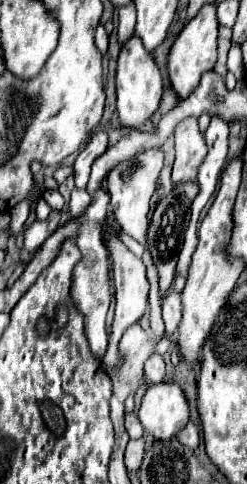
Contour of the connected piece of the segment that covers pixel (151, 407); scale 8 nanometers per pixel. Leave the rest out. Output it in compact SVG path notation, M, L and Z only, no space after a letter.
M161 382L147 388L137 414L143 430L153 440L171 440L189 422L189 408L183 390L175 382Z

